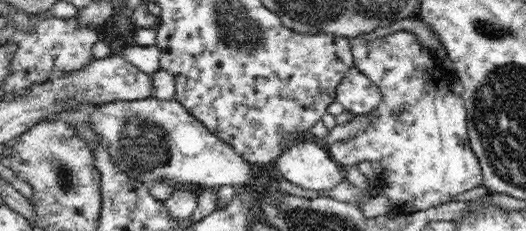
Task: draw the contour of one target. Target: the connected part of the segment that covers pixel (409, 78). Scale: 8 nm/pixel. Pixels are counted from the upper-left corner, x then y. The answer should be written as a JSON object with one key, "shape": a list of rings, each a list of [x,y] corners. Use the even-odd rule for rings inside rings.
{"shape":[[[407,30],[396,31],[370,42],[360,35],[363,34],[352,36],[351,40],[353,64],[379,86],[381,100],[380,104],[376,104],[376,108],[372,108],[372,112],[362,114],[370,119],[370,124],[362,134],[348,140],[332,142],[328,146],[333,159],[342,167],[354,166],[362,161],[380,163],[382,182],[386,184],[382,195],[388,196],[392,204],[408,204],[398,206],[400,213],[404,215],[452,201],[450,198],[460,192],[470,192],[474,188],[484,186],[480,161],[472,150],[467,135],[467,108],[463,98],[450,91],[454,79],[453,71],[441,66],[436,55],[420,45],[416,35]]]}

